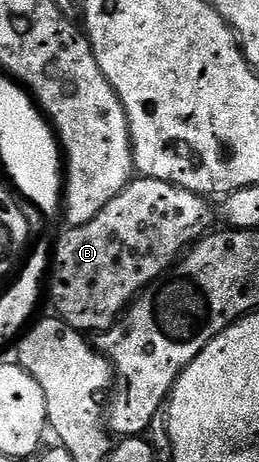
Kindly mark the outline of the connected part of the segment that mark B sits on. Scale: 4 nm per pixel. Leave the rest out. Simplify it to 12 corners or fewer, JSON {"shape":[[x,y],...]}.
{"shape":[[132,177],[64,229],[54,313],[110,330],[212,229],[210,201]]}

